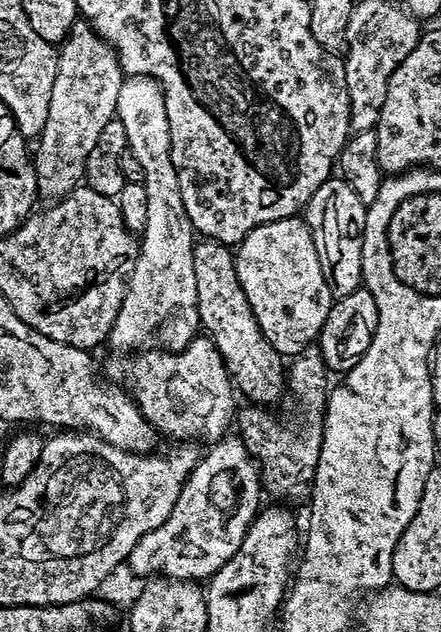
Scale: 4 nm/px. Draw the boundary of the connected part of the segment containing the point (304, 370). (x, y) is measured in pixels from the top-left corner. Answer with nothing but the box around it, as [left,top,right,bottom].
[238,348,330,504]

